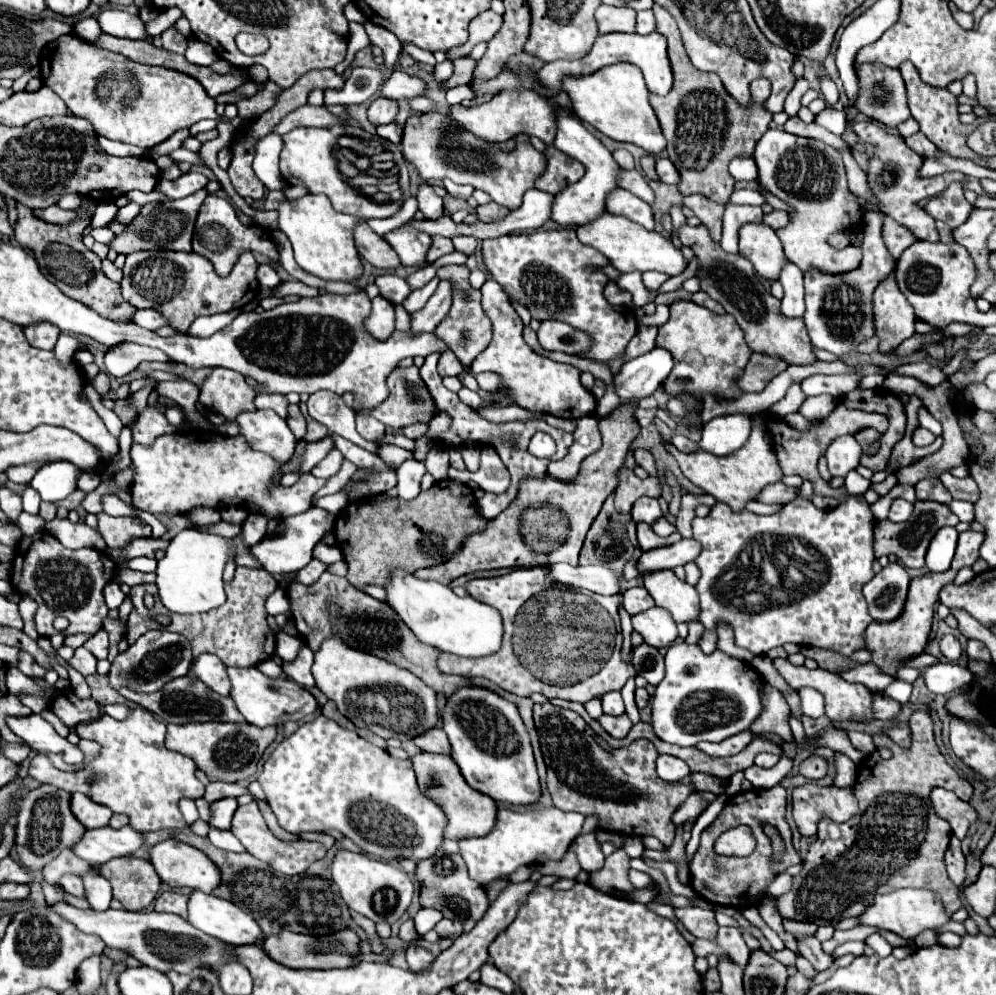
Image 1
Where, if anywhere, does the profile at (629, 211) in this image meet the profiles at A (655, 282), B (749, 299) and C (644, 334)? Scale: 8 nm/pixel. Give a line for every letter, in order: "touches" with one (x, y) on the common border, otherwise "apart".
A: apart
B: apart
C: apart

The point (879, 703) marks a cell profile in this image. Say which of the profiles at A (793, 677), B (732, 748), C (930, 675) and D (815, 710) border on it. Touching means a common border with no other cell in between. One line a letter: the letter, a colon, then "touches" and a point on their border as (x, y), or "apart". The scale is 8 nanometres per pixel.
A: touches (871, 706)
B: apart
C: apart
D: apart

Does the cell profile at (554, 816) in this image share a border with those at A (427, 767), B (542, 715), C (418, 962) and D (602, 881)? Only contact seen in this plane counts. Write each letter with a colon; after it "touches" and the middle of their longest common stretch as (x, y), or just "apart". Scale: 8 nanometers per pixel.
A: touches (486, 833)
B: touches (569, 810)
C: apart
D: apart

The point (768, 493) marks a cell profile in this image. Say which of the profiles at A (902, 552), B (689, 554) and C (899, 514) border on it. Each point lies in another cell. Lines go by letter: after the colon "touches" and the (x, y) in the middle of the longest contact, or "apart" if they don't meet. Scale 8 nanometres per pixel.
A: apart
B: apart
C: apart

